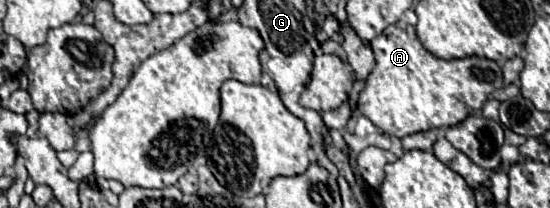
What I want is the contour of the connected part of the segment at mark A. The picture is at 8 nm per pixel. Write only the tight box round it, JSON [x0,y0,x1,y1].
[357,22,503,138]

